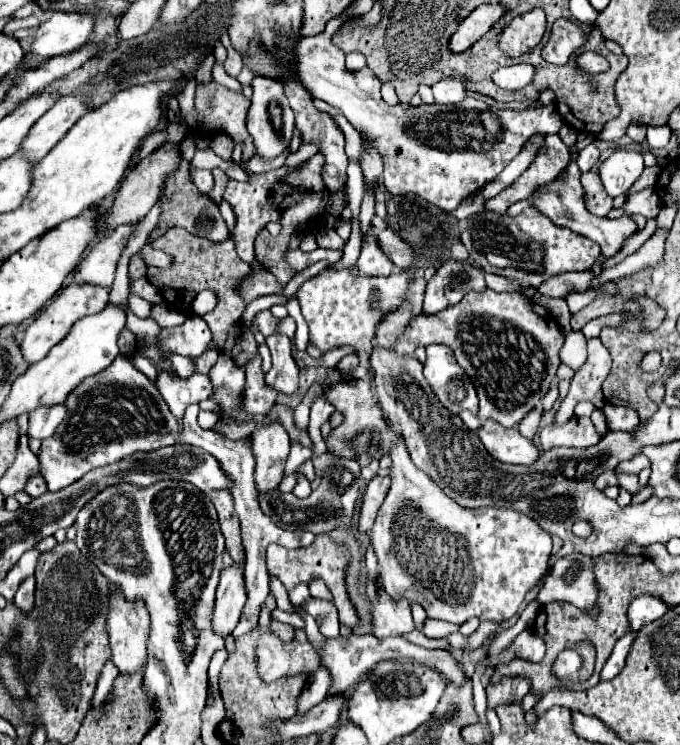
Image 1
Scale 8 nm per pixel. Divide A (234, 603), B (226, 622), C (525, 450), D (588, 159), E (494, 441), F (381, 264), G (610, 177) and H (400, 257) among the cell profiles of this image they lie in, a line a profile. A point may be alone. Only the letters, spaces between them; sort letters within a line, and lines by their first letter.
A B
C E
D
F
G
H

